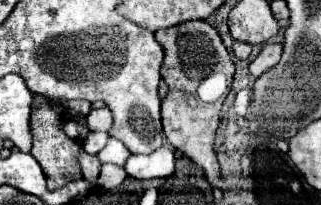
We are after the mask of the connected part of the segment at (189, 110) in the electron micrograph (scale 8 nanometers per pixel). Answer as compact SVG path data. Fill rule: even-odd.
M190 20L172 28L164 28L156 32L156 40L164 48L164 64L162 64L162 78L168 84L168 94L162 100L162 130L168 142L182 150L192 162L204 168L206 178L212 186L224 188L224 180L220 176L220 164L216 160L214 144L212 144L212 104L206 104L198 98L196 88L200 82L210 76L214 70L224 72L228 80L234 76L232 58L222 44L220 32L208 24L206 20Z

